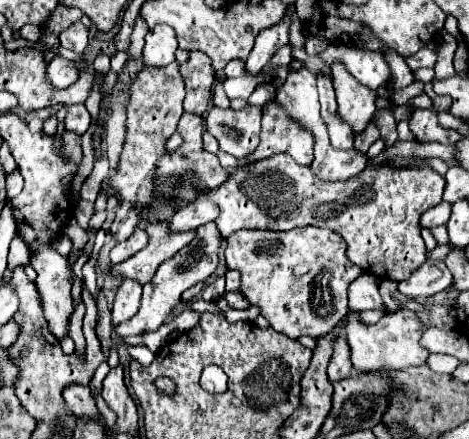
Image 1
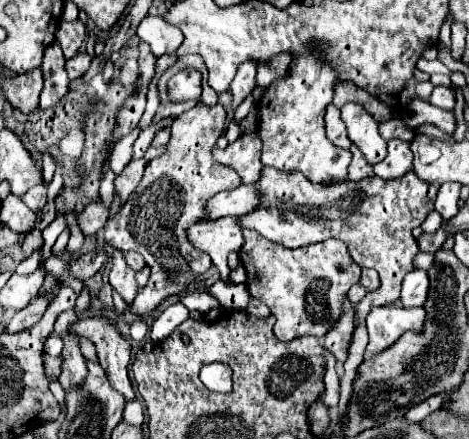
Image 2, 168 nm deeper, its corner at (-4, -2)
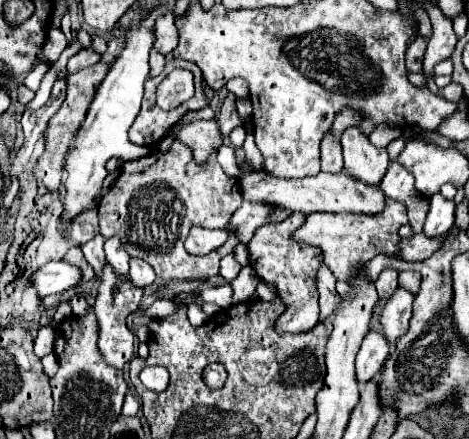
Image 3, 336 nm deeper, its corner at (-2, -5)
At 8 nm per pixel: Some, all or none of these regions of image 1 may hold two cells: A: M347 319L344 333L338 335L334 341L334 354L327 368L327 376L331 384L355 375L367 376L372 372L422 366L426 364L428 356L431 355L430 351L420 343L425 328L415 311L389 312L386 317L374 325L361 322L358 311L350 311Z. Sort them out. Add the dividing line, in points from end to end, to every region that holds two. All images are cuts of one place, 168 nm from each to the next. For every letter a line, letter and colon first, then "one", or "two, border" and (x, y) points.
A: two, border (344, 333), (349, 347), (350, 363), (356, 374)

